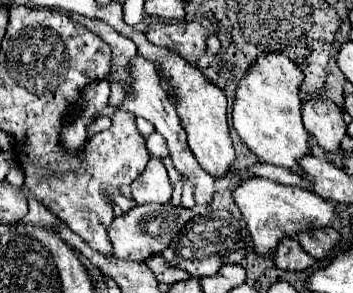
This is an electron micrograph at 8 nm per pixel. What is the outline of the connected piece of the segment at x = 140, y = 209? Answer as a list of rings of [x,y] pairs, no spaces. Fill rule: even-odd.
[[[142,204],[132,208],[130,212],[124,212],[122,216],[114,218],[114,222],[108,228],[110,242],[114,244],[114,256],[118,260],[134,260],[134,262],[146,262],[150,256],[160,254],[166,244],[180,232],[180,228],[192,220],[192,210],[184,206],[172,206],[162,204],[156,208],[156,204]]]

